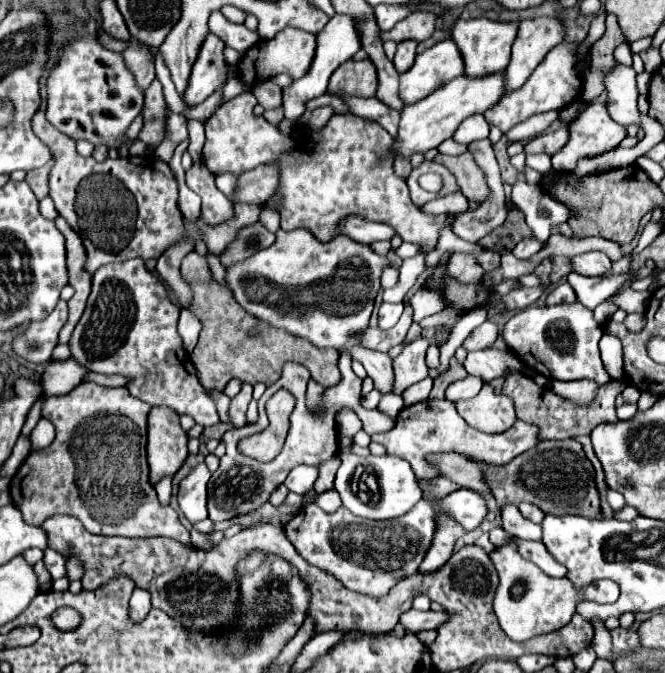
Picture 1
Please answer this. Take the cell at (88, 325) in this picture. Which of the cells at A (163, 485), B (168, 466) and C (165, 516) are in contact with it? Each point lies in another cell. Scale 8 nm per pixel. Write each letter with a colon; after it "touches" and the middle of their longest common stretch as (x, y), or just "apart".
A: apart
B: touches (169, 408)
C: touches (137, 397)

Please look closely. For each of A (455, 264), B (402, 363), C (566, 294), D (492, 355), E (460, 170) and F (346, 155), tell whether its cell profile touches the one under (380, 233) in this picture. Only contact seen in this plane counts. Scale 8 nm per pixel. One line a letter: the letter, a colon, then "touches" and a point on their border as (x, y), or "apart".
A: apart
B: apart
C: apart
D: apart
E: apart
F: touches (366, 219)

